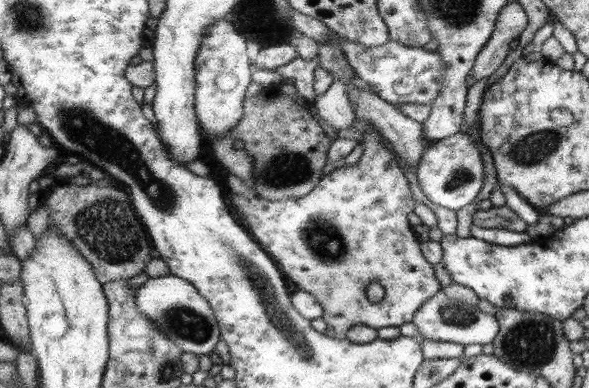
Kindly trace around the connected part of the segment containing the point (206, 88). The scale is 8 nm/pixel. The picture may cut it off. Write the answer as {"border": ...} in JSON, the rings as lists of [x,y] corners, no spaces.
{"border":[[[224,19],[215,21],[204,32],[196,55],[196,112],[207,142],[213,137],[223,137],[237,125],[243,113],[243,93],[249,79],[249,61],[245,57],[245,39],[231,23]]]}

